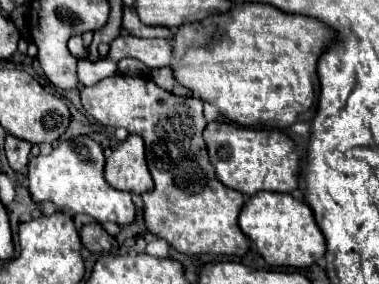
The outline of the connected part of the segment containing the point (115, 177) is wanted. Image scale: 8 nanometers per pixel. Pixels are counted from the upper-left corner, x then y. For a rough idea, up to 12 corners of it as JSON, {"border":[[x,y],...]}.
{"border":[[140,136],[112,150],[104,178],[112,188],[154,188]]}

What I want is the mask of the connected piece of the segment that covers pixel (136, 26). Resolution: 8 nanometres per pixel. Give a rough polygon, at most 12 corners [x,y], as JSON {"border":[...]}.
{"border":[[123,6],[122,28],[140,38],[172,38],[163,26],[143,24],[133,8]]}

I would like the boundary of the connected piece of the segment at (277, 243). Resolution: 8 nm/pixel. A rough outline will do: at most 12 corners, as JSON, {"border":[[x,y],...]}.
{"border":[[258,192],[240,228],[270,266],[308,268],[326,254],[310,206]]}

